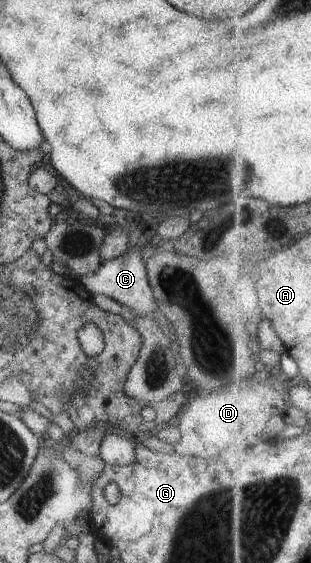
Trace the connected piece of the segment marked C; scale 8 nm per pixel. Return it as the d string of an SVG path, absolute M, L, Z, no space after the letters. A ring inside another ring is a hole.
M131 243L130 247L116 259L102 263L97 273L80 278L80 281L87 286L87 291L92 295L102 294L115 299L121 305L130 307L136 317L150 317L157 308L153 289L149 282L146 262Z

